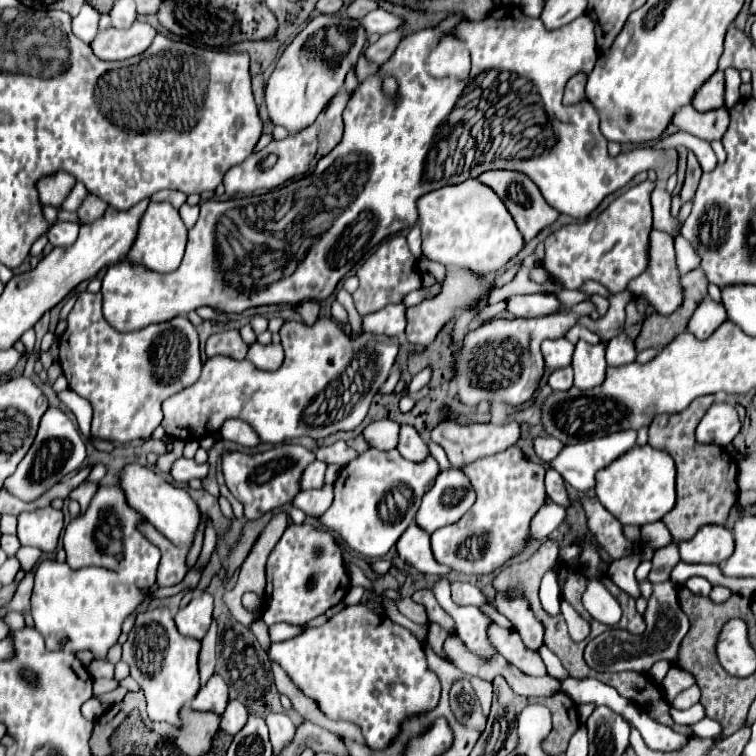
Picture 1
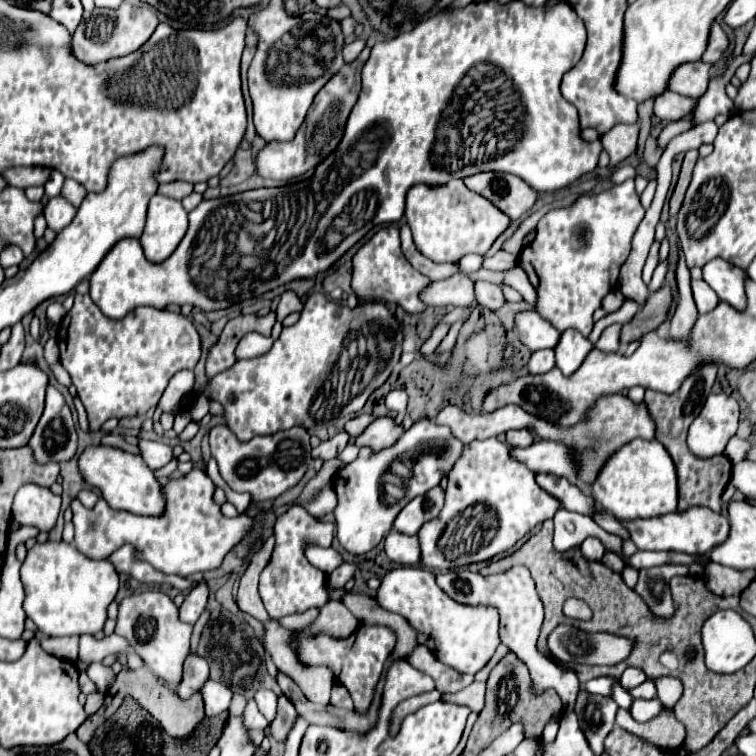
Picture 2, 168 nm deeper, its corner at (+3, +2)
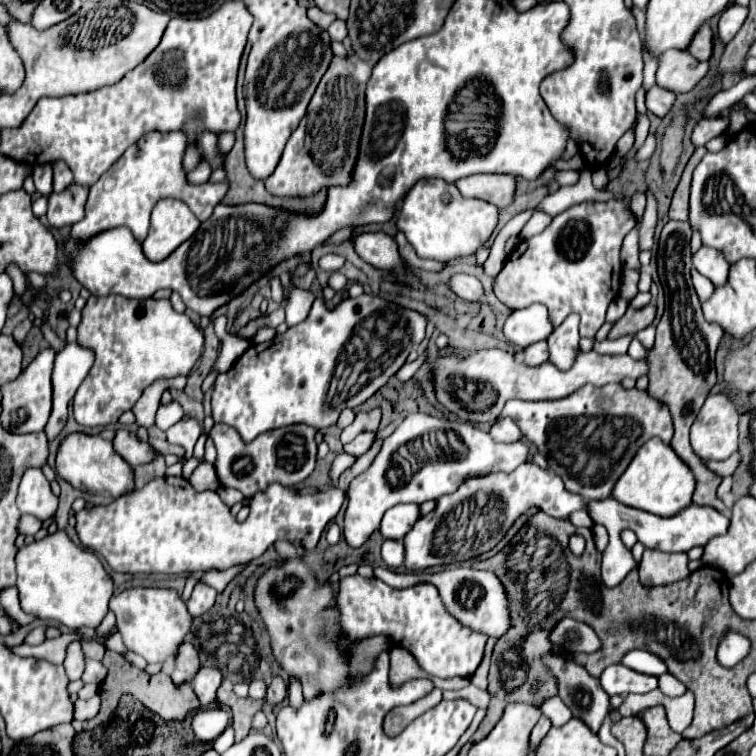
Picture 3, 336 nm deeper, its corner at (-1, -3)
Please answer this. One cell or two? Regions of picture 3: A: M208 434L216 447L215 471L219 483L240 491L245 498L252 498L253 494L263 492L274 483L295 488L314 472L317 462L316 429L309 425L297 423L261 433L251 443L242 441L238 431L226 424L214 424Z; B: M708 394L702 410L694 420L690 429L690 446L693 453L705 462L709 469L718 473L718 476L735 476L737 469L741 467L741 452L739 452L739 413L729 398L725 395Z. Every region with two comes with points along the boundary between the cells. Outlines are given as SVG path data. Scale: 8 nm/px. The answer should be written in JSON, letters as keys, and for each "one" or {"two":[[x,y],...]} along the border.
{"A":"one","B":{"two":[[738,452],[736,451],[722,460],[705,462]]}}

